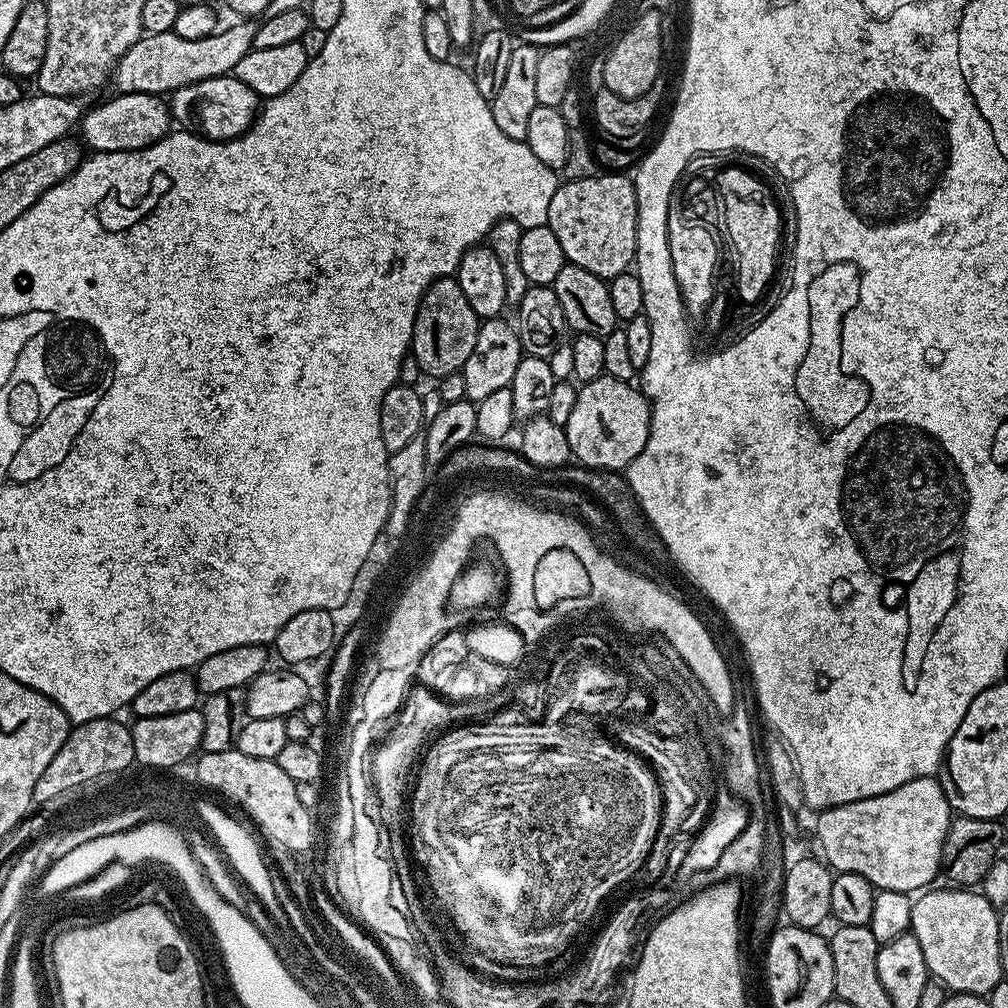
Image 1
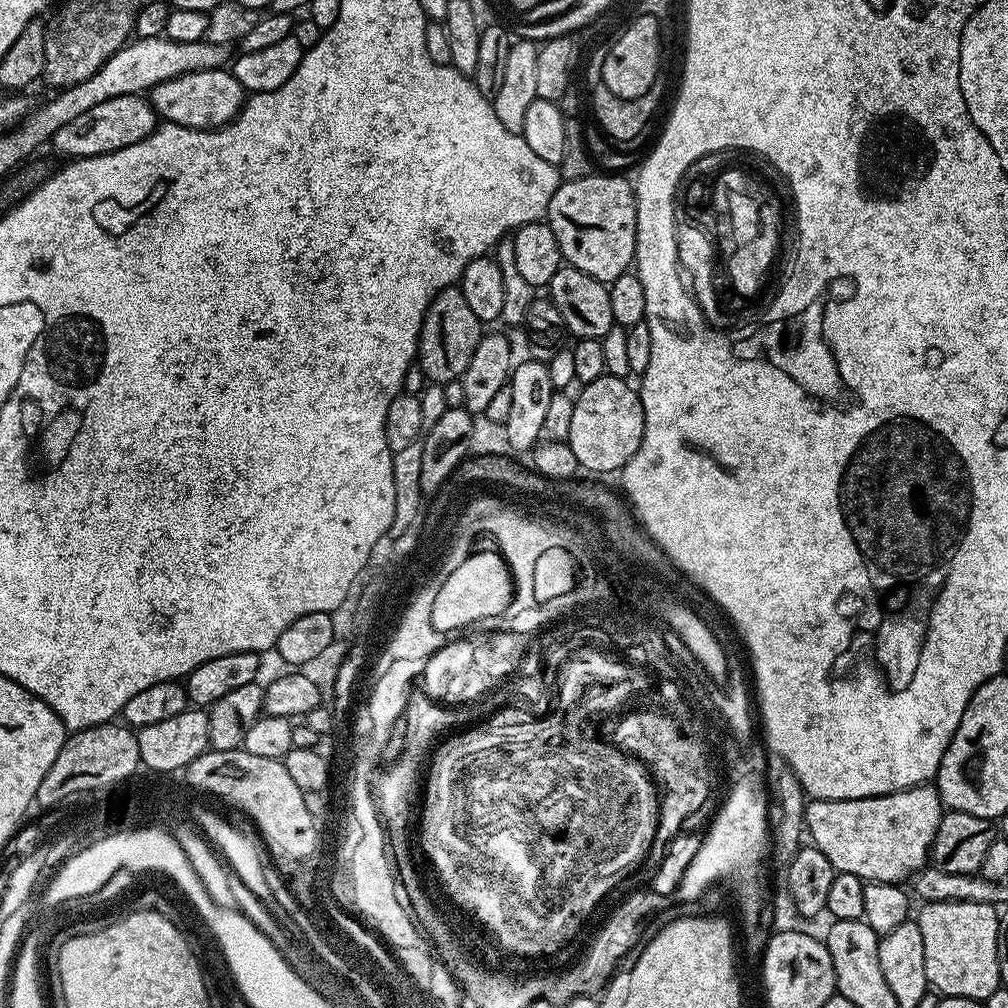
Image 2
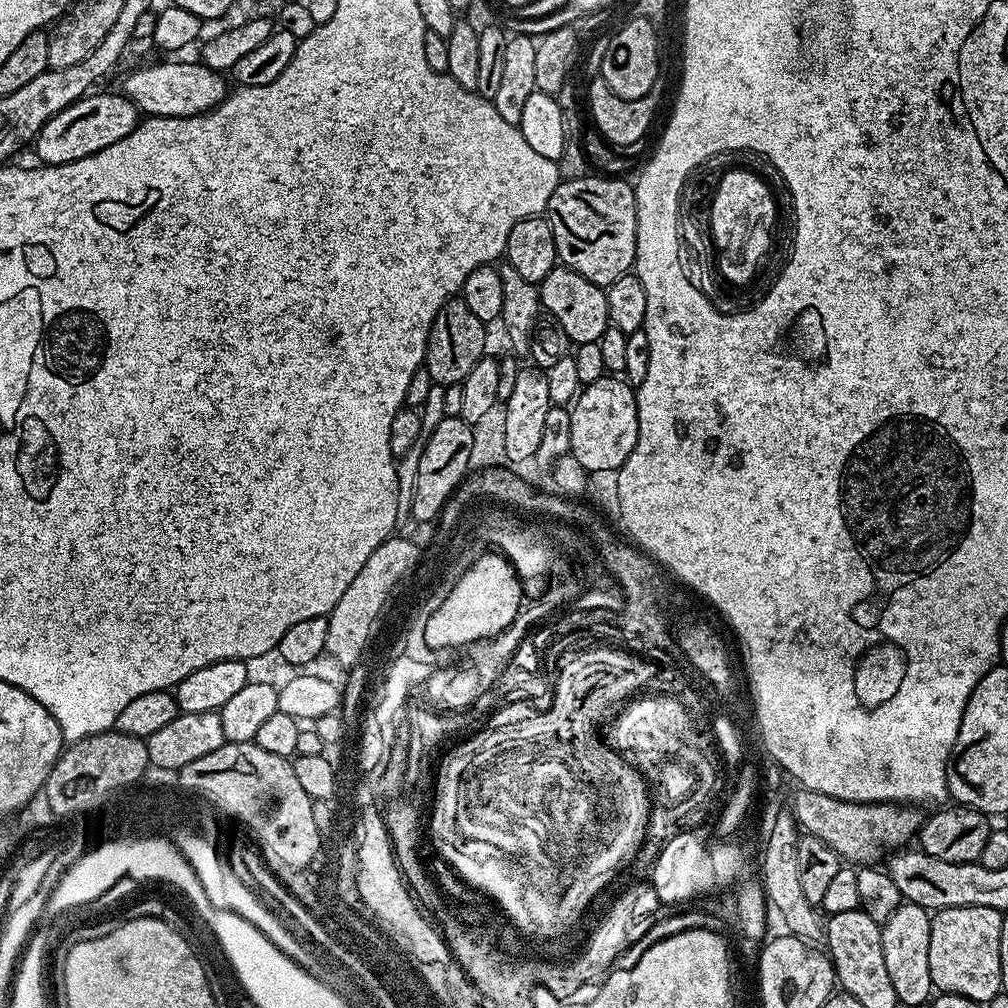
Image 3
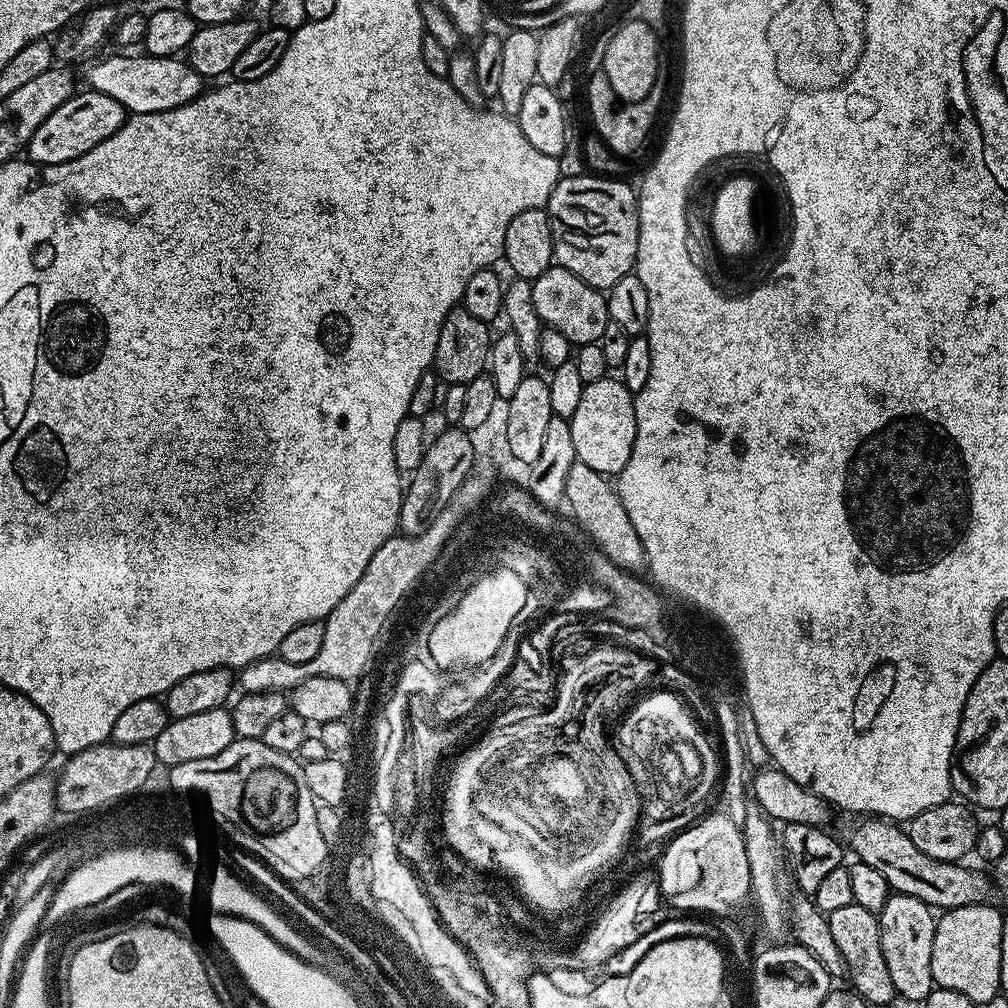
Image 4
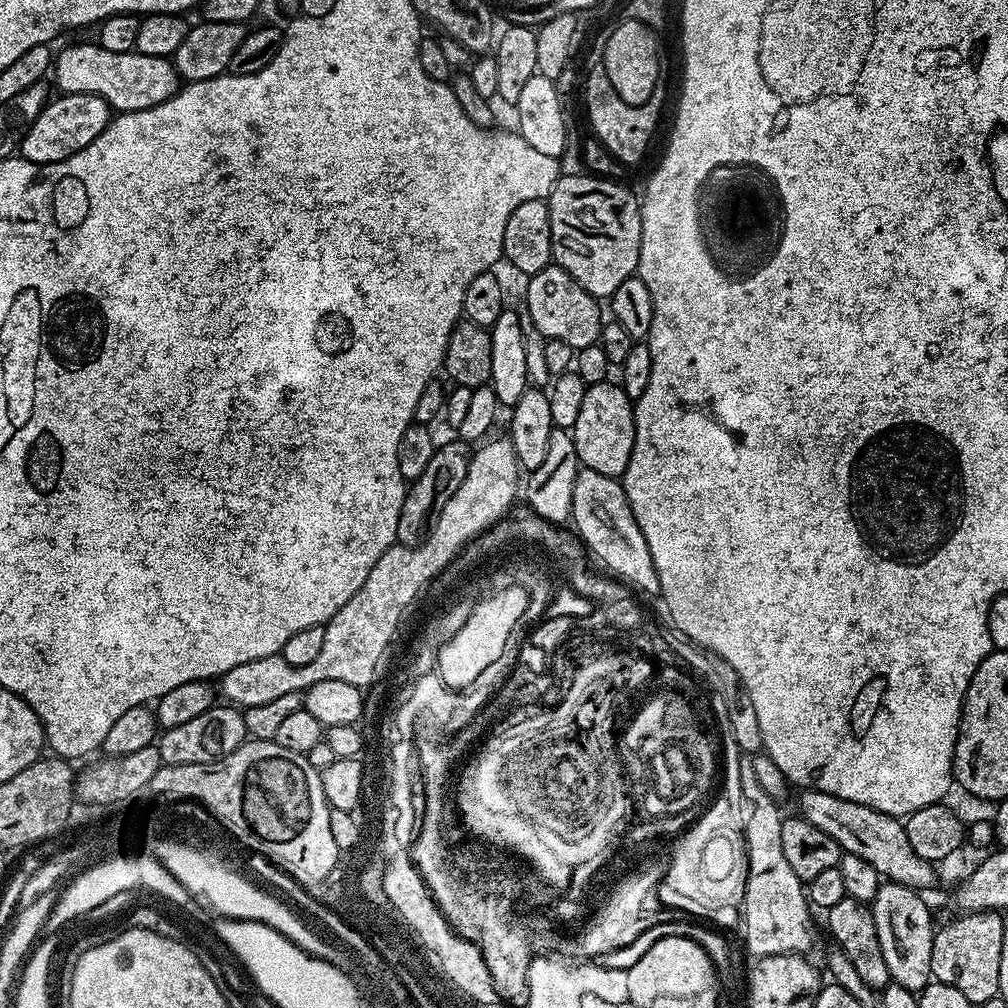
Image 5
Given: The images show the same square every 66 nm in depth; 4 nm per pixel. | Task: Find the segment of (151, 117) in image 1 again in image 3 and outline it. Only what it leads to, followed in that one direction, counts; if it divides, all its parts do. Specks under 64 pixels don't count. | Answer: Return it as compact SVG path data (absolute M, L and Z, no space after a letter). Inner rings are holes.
M93 91L66 106L60 113L54 114L41 126L41 130L34 139L36 156L41 165L69 164L78 158L86 158L106 146L112 146L138 123L138 109L127 96L116 92Z

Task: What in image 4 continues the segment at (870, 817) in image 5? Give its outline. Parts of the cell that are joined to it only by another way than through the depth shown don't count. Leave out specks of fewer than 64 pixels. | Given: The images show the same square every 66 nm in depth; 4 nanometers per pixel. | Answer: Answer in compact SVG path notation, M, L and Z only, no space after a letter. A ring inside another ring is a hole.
M860 818L848 832L847 847L856 855L855 859L866 866L874 866L874 870L886 878L889 889L893 893L910 898L918 898L926 902L933 910L947 910L971 904L986 904L993 898L992 884L980 872L951 860L930 858L930 854L922 854L914 842L910 842L907 831L899 823L883 818Z

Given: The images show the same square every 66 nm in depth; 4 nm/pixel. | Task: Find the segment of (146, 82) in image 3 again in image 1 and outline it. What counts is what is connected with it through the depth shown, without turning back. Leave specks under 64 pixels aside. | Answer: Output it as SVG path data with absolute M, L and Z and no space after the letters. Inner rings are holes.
M229 74L206 78L172 92L170 111L173 121L185 132L205 136L207 140L233 140L251 128L258 111L258 98L246 82L238 82L236 76Z

